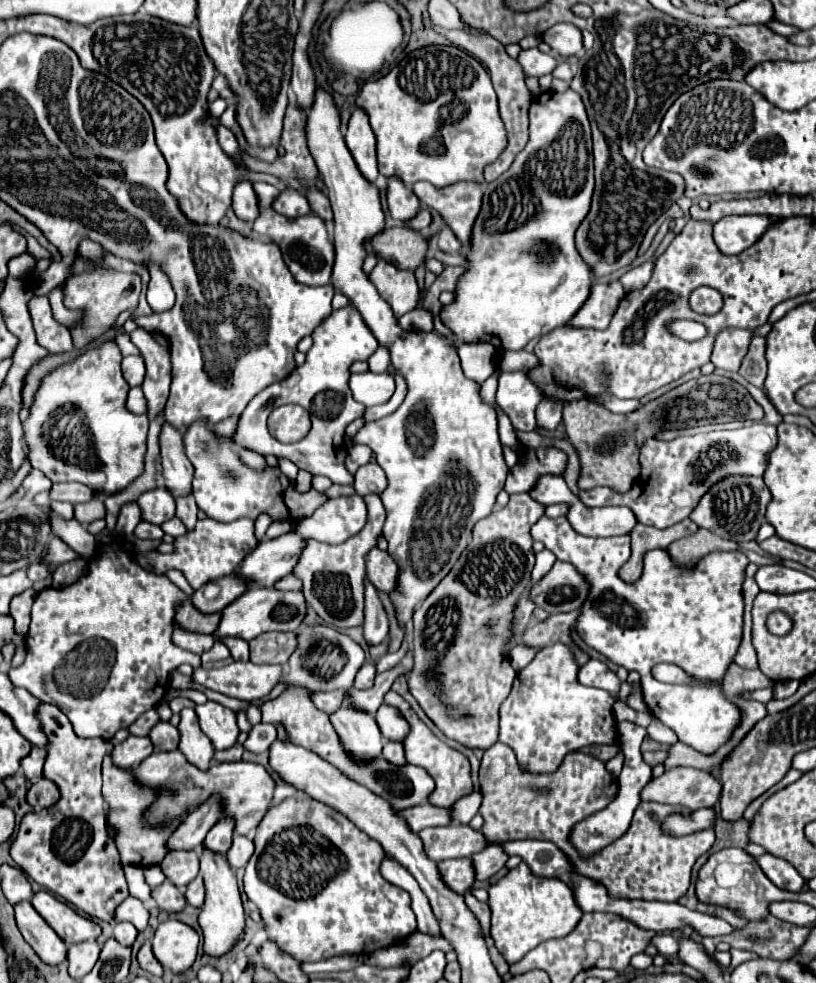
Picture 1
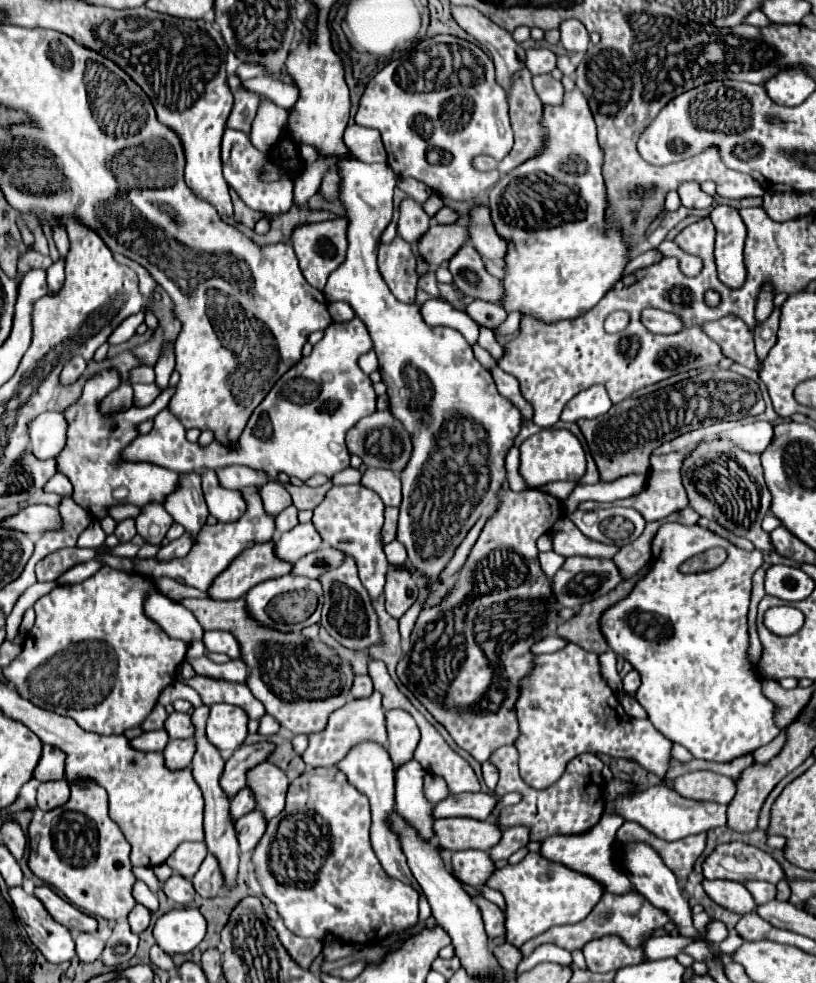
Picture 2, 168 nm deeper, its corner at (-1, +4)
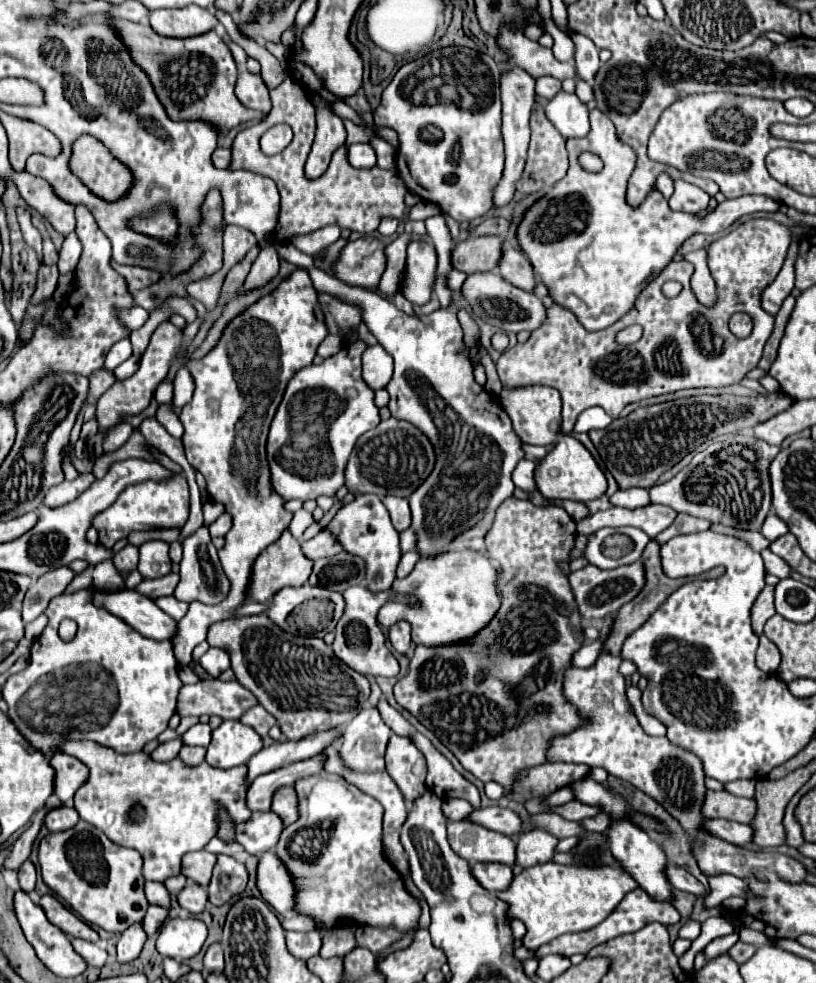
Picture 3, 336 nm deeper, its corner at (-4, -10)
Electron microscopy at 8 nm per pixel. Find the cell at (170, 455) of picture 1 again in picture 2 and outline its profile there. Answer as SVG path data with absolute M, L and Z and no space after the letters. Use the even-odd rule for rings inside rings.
M194 471L188 475L180 475L180 489L166 499L164 509L190 533L194 545L196 535L200 533L202 525L206 525L208 517L208 507L200 487L200 475Z

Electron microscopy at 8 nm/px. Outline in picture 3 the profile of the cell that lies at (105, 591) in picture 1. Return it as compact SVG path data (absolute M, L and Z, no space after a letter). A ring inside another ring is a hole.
M91 589L53 597L45 609L45 615L49 623L31 647L27 669L11 675L3 687L9 717L27 741L37 745L47 757L65 739L91 739L99 745L111 747L117 753L135 753L167 729L167 723L175 713L177 693L183 685L177 675L177 659L171 641L147 639L107 609L95 607ZM63 619L73 619L79 627L71 643L63 643L57 635L57 627Z

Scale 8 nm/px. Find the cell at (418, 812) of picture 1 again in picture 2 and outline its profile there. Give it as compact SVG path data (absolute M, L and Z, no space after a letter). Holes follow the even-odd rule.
M458 793L440 801L434 807L434 817L472 817L472 819L488 819L496 807L498 799L490 793Z

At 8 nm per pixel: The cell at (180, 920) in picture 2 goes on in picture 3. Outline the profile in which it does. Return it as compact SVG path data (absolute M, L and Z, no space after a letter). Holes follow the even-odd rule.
M177 917L165 923L157 937L157 951L163 957L175 961L187 961L195 957L207 939L207 927L195 917Z

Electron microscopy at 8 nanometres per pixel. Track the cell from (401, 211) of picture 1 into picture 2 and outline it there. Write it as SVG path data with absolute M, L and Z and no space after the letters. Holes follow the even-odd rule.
M404 199L400 205L400 219L398 219L398 236L406 239L410 245L416 245L426 229L430 227L430 217L414 199Z

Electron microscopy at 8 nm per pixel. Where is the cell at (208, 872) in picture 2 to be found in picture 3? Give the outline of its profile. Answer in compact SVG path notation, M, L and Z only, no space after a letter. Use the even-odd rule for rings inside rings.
M217 855L217 863L213 867L213 877L207 887L209 903L223 905L231 897L241 895L247 885L247 871L241 863L237 863L229 855Z

